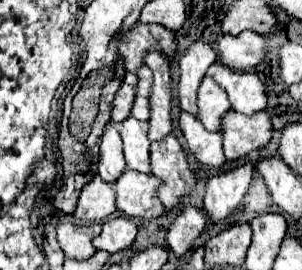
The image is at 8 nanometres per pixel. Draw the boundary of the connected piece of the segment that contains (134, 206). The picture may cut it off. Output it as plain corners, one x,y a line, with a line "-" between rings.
126,168
120,178
112,182
112,188
116,192
116,210
124,212
126,216
156,218
164,214
164,206
156,196
156,176

